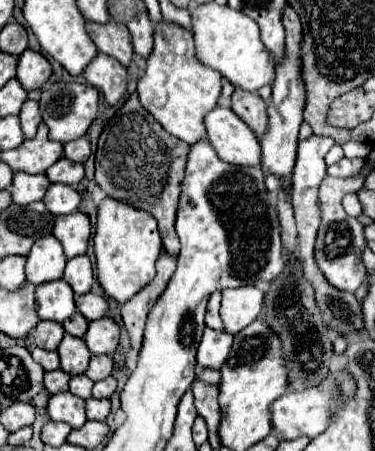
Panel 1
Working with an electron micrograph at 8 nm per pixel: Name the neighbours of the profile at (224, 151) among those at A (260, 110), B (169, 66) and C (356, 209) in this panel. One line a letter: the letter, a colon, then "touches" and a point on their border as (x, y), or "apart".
A: touches (242, 120)
B: touches (204, 117)
C: apart

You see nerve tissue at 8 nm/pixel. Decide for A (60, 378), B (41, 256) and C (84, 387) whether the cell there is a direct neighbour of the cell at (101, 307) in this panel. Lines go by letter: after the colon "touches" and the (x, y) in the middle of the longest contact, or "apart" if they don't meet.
A: apart
B: apart
C: apart

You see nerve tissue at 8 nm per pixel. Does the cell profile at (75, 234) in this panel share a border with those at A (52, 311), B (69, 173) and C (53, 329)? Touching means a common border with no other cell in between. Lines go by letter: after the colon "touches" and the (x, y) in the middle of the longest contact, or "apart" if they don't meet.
A: apart
B: apart
C: apart

